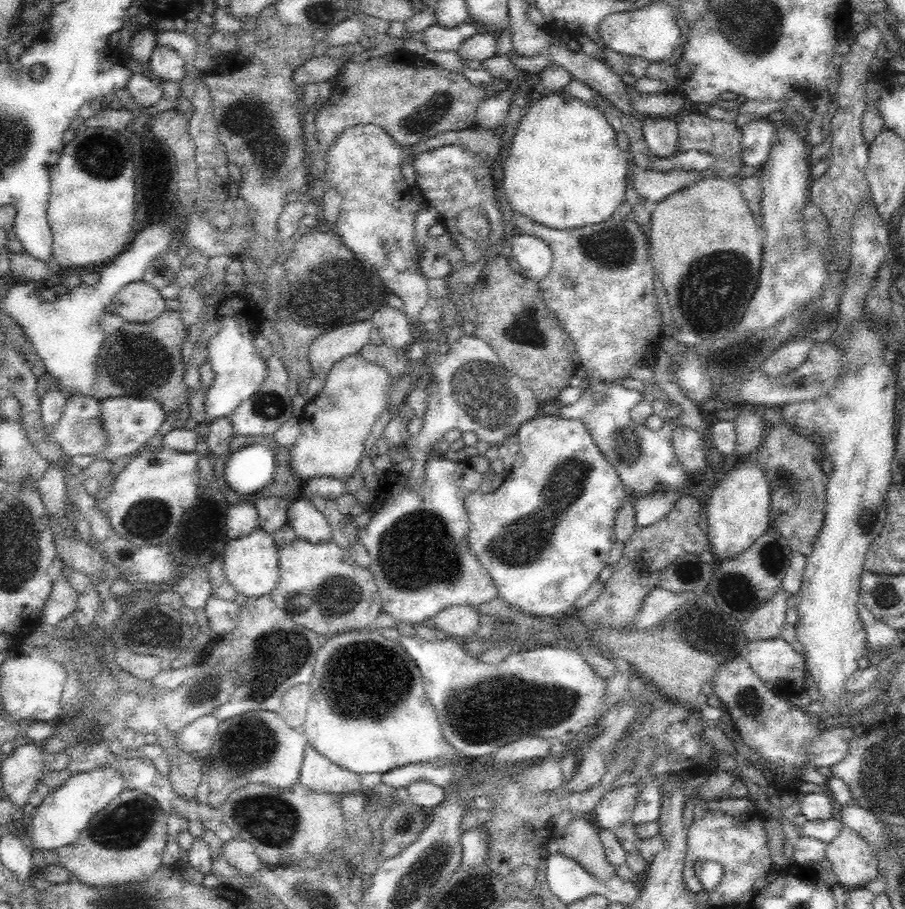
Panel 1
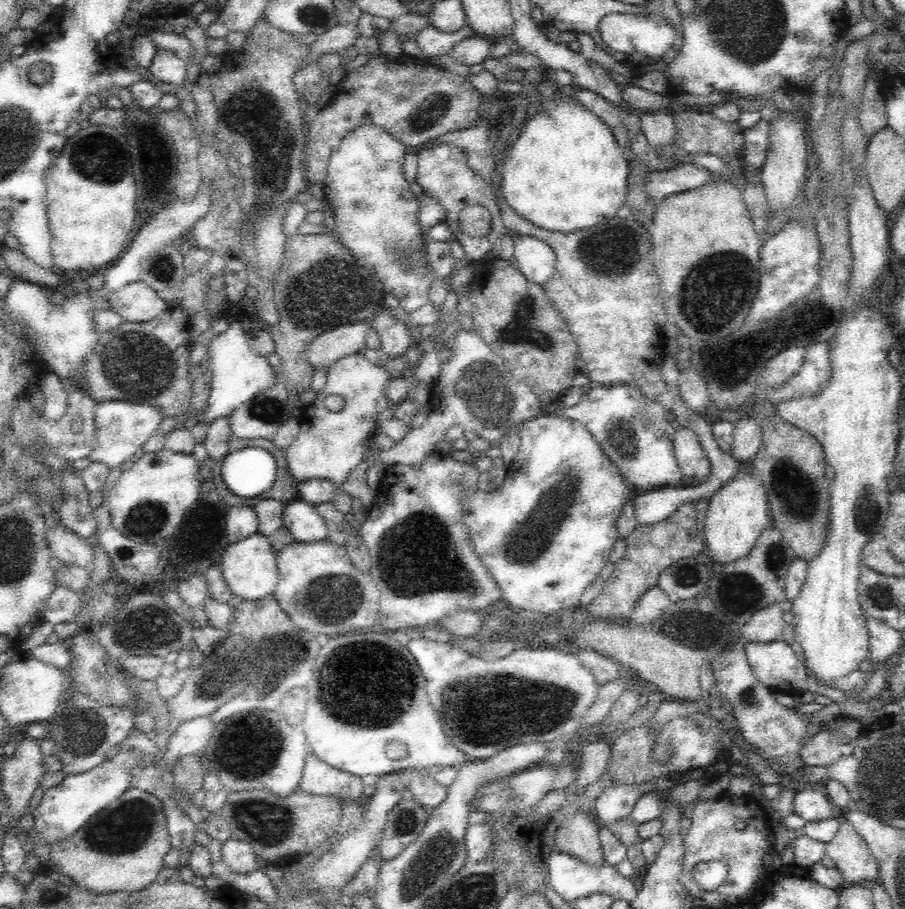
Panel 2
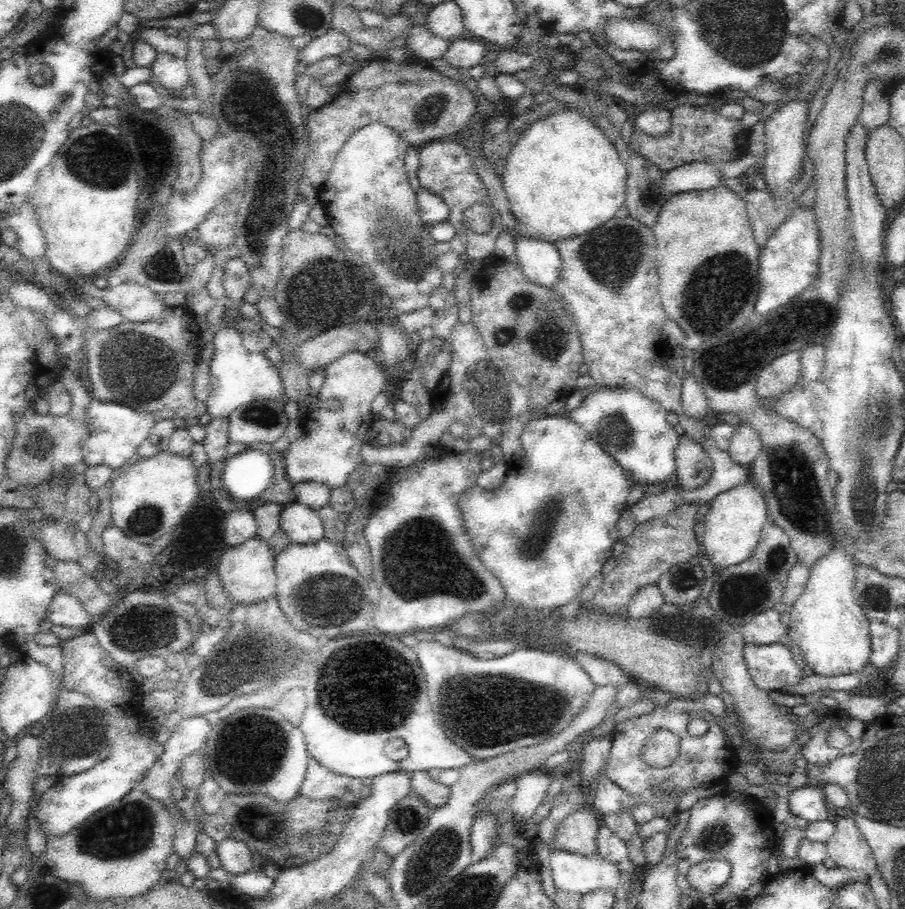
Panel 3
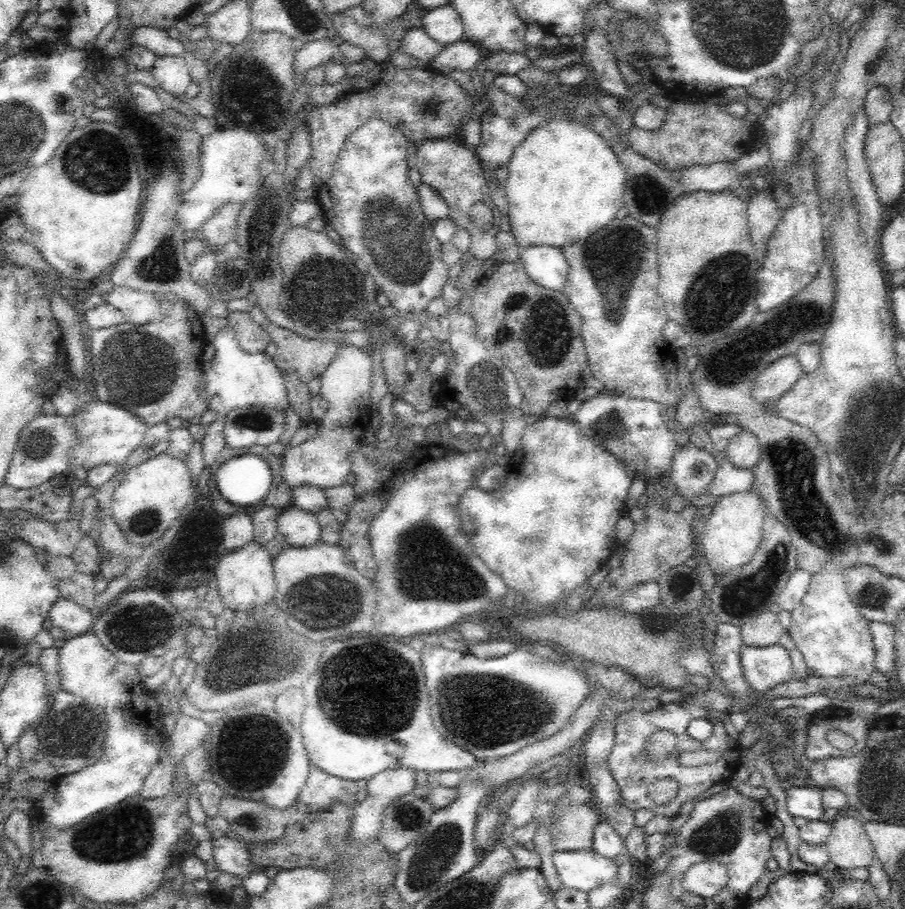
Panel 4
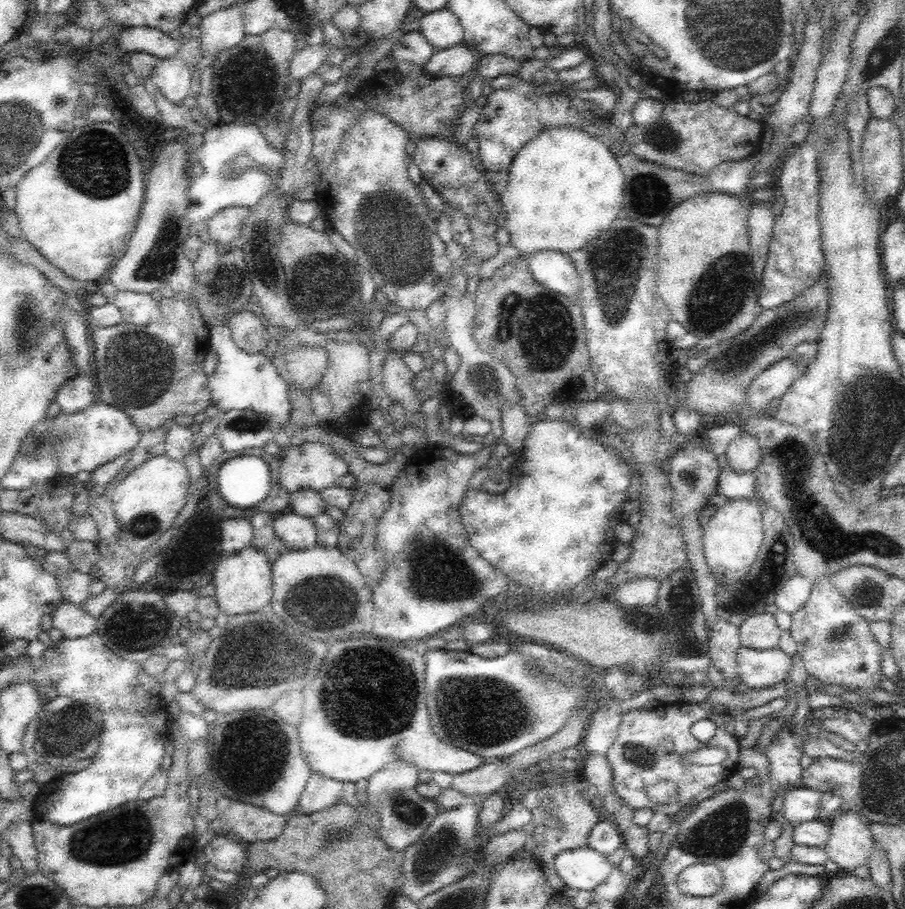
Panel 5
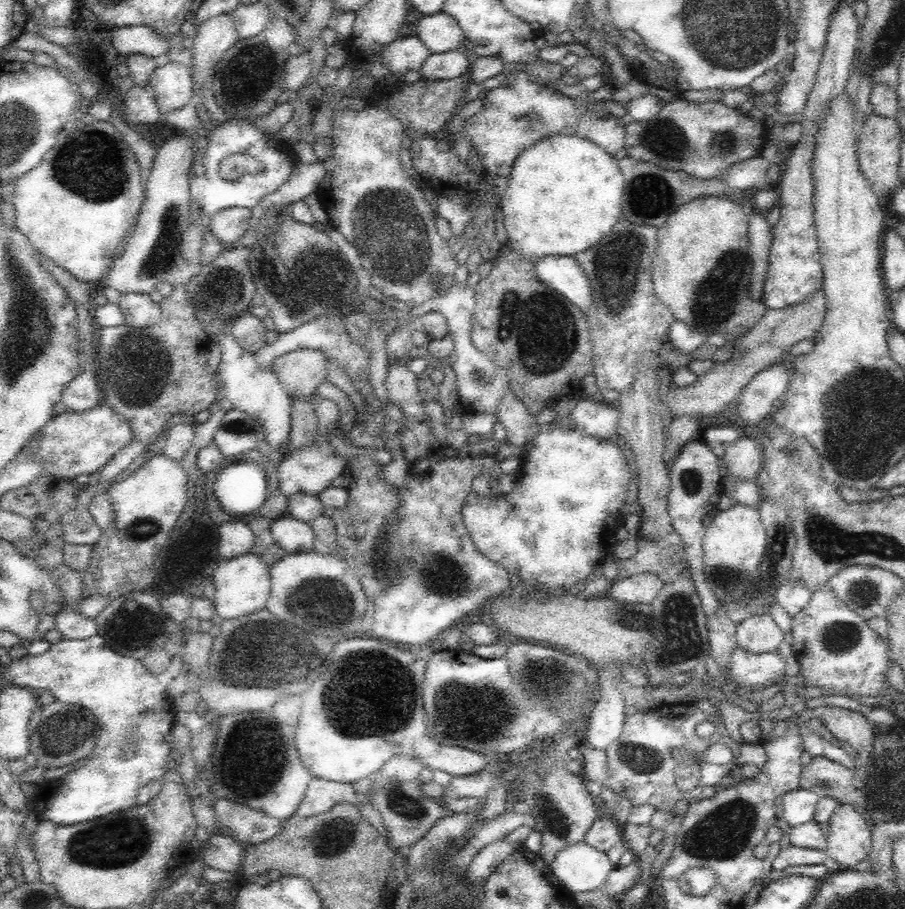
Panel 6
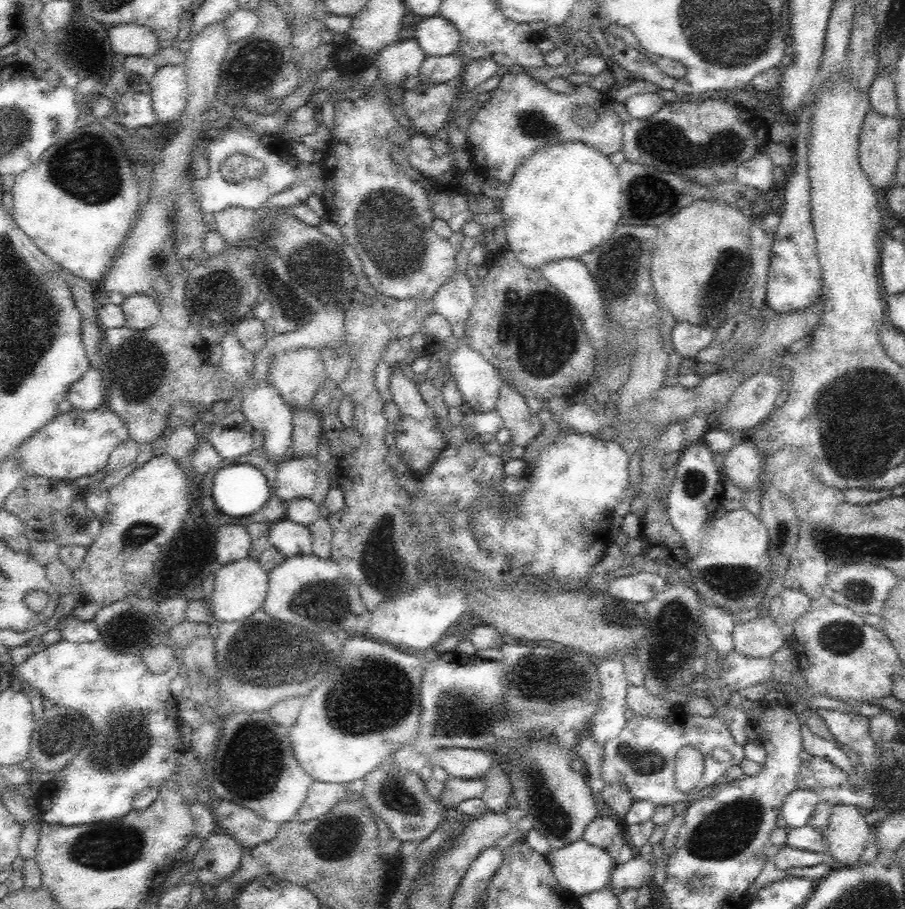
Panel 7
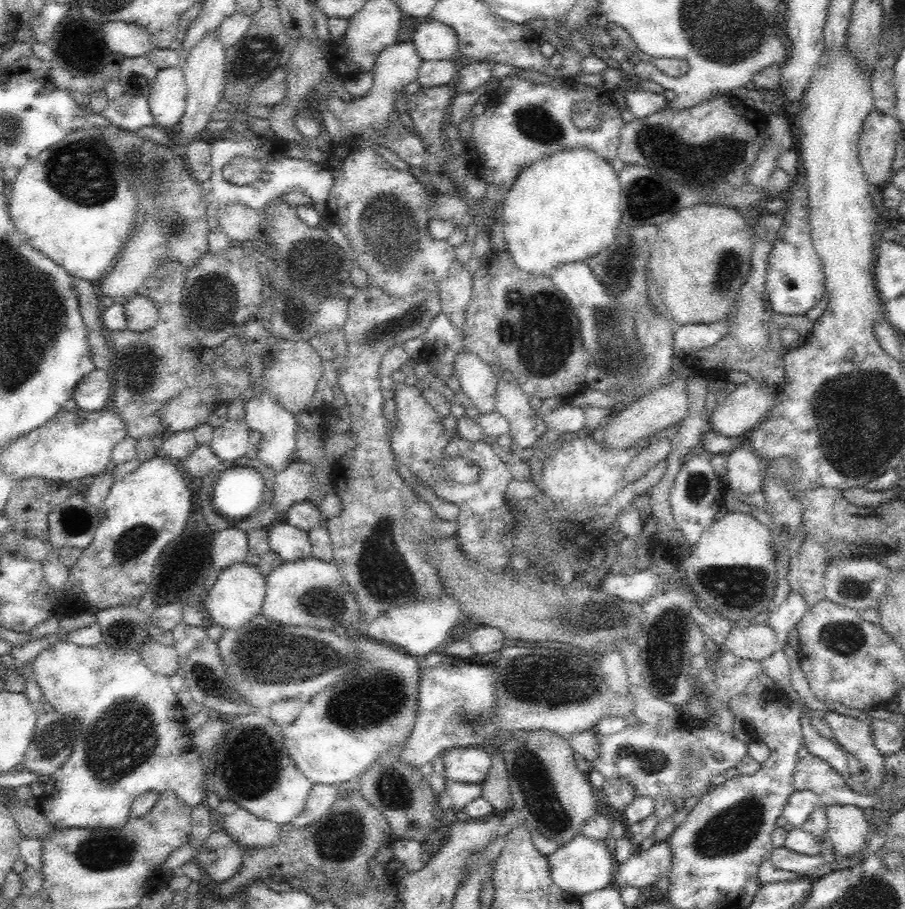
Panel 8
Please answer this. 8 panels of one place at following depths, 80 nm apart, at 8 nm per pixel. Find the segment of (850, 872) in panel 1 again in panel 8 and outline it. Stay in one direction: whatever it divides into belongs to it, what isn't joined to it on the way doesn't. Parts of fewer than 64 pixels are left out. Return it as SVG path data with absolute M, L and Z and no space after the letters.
M828 805L826 818L828 830L822 839L832 842L833 852L830 856L857 857L870 834L862 810L853 805Z

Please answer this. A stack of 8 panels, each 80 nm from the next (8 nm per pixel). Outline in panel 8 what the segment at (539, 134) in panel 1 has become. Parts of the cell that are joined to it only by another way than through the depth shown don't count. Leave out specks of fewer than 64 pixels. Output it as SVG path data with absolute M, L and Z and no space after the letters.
M563 150L541 158L518 176L502 202L502 212L498 214L498 220L504 223L507 253L520 270L534 275L550 274L558 266L582 262L598 254L618 236L618 224L622 218L619 208L620 194L618 174L606 159L600 158L592 150Z

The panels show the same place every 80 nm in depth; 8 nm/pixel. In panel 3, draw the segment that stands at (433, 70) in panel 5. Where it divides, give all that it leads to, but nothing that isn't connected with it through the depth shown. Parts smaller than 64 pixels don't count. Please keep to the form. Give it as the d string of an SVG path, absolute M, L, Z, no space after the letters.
M458 37L452 39L448 50L442 58L452 67L472 68L478 66L484 54L486 54L485 43L474 38Z

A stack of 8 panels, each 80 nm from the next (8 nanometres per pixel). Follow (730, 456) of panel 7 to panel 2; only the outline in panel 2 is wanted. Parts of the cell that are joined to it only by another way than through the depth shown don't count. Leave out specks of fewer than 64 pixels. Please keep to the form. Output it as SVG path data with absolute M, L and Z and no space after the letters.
M749 415L733 423L733 440L730 453L736 460L754 459L762 446L762 429Z

